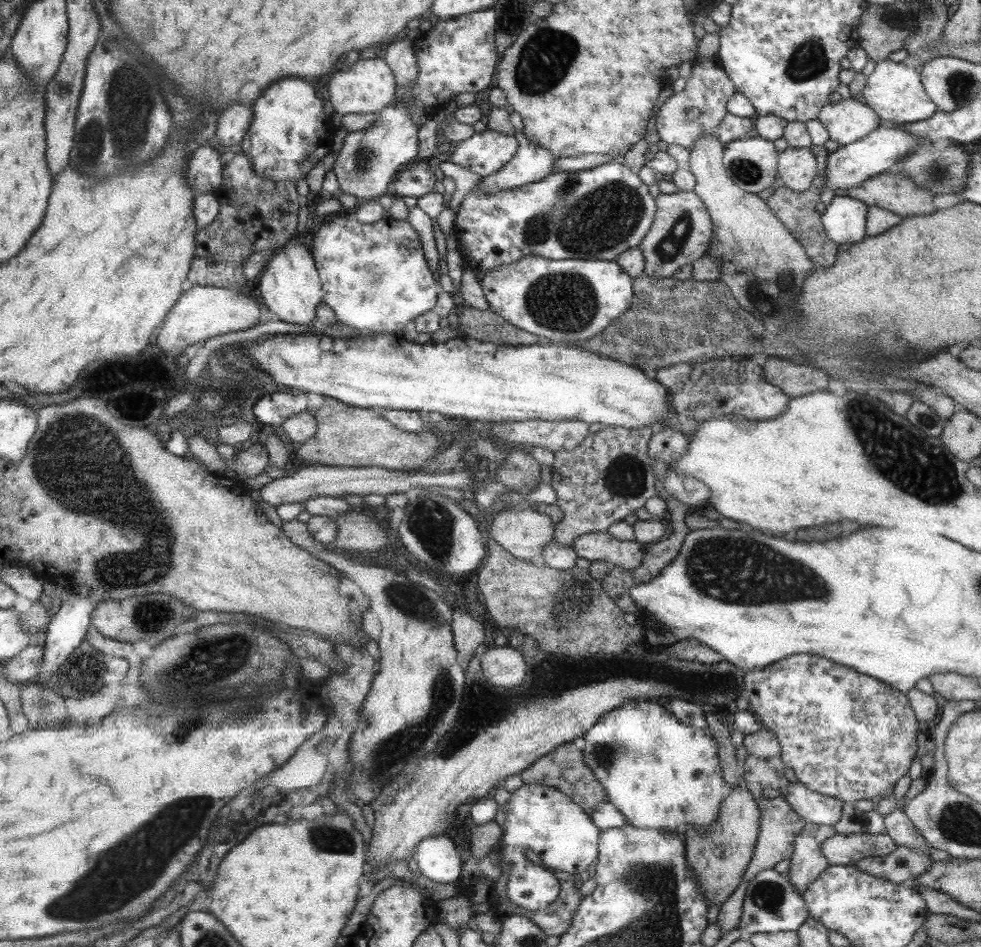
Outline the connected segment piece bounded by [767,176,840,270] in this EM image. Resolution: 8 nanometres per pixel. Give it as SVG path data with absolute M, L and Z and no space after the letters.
M816 176L812 180L810 188L807 188L804 192L793 192L782 186L778 187L773 194L767 198L768 207L772 209L772 212L780 219L781 224L784 224L785 228L788 228L789 232L796 237L799 243L804 247L808 259L812 261L813 266L819 270L835 263L837 252L839 252L840 248L838 244L828 239L824 228L821 228L819 214L813 210L815 204L820 201L821 188L823 188L822 177Z

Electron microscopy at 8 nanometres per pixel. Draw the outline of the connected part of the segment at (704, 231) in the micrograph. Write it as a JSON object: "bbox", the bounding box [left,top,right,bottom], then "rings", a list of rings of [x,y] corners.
{"bbox":[637,191,712,278],"rings":[[[692,191],[659,194],[656,205],[652,226],[637,247],[644,258],[643,274],[669,278],[679,266],[691,264],[703,256],[712,235],[712,223],[701,198]]]}

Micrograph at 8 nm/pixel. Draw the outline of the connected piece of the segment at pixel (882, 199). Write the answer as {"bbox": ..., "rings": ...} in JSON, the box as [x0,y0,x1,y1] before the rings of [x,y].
{"bbox":[846,170,935,218],"rings":[[[893,170],[849,188],[846,194],[867,206],[888,210],[901,218],[911,214],[928,215],[935,210],[929,191],[917,189],[906,176]]]}

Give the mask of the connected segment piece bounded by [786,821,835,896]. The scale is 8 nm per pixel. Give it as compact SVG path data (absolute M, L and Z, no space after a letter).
M806 821L803 830L795 836L792 855L788 858L787 877L793 889L800 894L808 891L821 872L829 866L821 853L821 843L835 834L832 826Z

